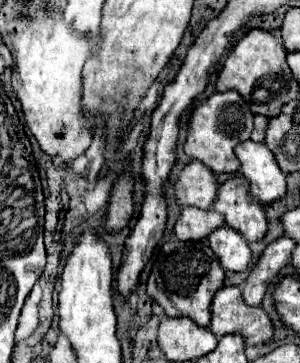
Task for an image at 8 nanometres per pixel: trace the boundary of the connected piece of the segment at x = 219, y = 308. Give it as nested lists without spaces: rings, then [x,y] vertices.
[[[238,286],[220,288],[212,300],[212,320],[208,324],[216,336],[240,334],[248,346],[264,344],[272,338],[274,326],[262,308],[244,304]]]

